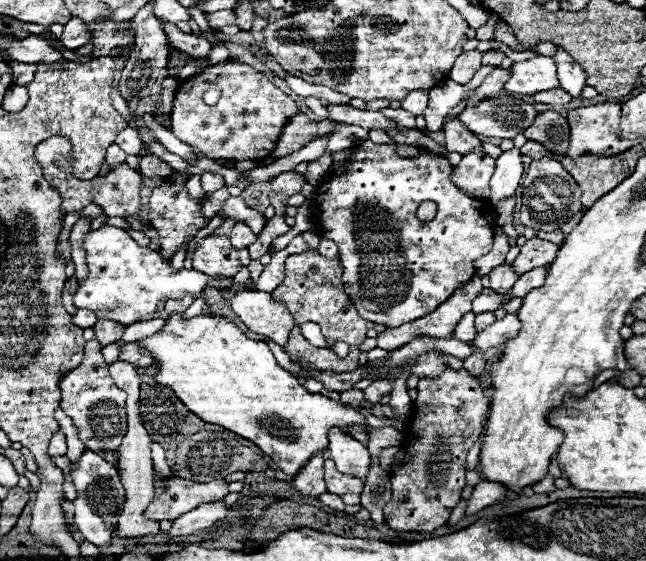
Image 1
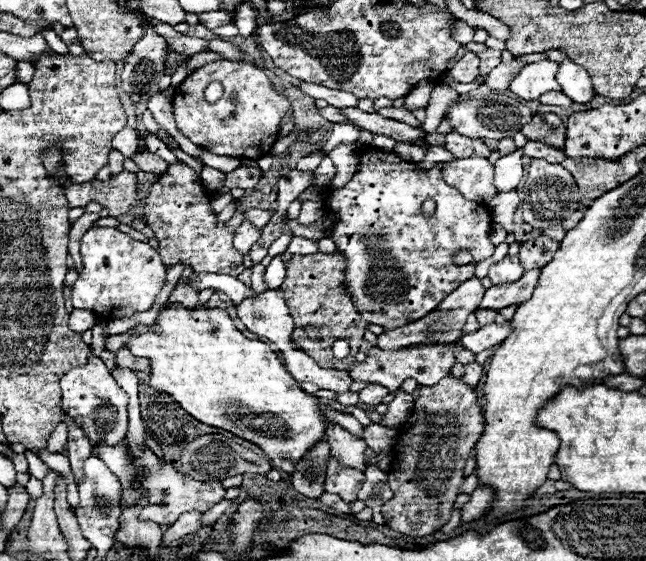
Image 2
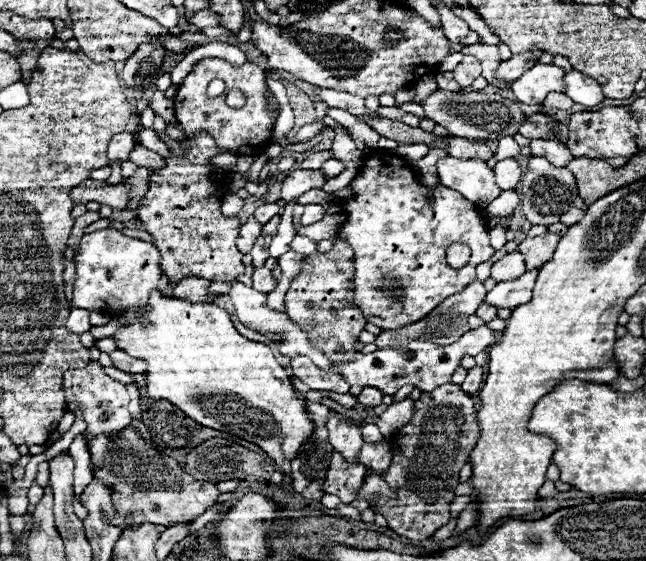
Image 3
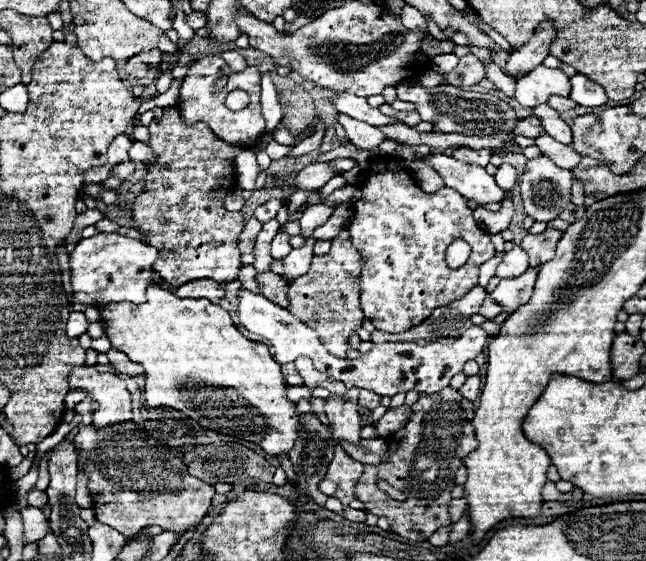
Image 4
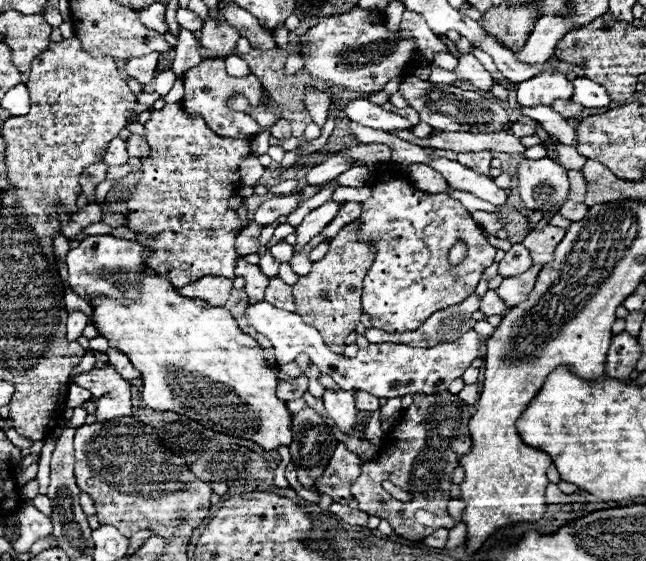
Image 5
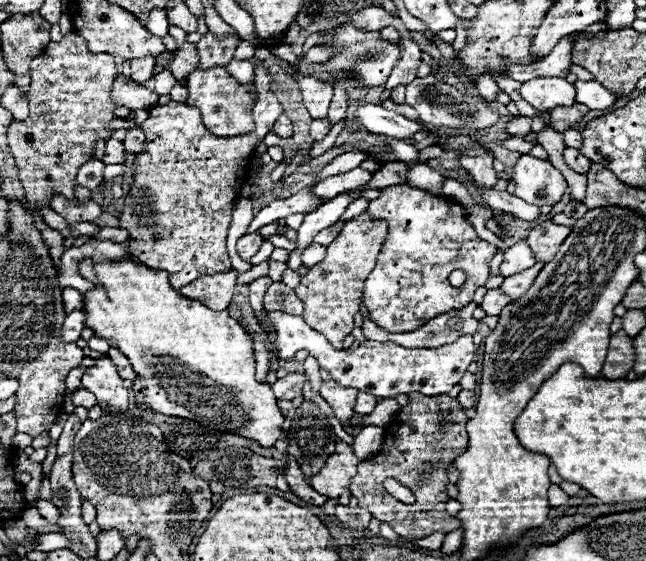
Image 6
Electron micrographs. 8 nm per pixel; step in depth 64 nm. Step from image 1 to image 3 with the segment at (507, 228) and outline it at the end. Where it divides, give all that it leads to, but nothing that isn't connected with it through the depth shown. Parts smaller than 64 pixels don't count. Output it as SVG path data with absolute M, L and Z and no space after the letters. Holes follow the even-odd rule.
M514 190L502 192L502 194L488 206L488 212L490 212L492 216L496 216L496 218L507 219L514 214L514 210L516 210L518 204L520 204L520 200L518 200L518 194L516 194Z

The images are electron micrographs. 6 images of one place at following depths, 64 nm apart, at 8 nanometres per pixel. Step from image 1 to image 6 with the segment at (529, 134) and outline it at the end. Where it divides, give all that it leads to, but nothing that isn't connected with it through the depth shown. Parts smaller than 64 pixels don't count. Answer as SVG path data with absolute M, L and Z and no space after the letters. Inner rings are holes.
M516 116L514 120L510 120L506 124L506 132L510 136L526 136L530 132L530 126L532 126L532 120L526 118L526 116Z

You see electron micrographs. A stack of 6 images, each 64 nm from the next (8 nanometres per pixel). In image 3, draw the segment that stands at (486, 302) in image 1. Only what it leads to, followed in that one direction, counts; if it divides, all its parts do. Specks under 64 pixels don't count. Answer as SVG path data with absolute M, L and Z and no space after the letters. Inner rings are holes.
M530 270L530 272L522 274L518 280L498 282L486 294L484 302L490 306L496 306L496 308L514 308L514 306L526 304L526 302L530 302L536 276L538 276L538 270Z

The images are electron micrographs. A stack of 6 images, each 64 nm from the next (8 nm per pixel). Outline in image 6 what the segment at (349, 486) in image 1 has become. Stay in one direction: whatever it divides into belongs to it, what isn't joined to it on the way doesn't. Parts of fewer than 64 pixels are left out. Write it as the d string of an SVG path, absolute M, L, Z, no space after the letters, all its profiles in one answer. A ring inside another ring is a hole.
M338 442L334 454L326 460L326 466L310 480L310 486L322 496L334 498L338 504L348 504L352 494L348 490L350 480L356 474L358 458L346 442Z

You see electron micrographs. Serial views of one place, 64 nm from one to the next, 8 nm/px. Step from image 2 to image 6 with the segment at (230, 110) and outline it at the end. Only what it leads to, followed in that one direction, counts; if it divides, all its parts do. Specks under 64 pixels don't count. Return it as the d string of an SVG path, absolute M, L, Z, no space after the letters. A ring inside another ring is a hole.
M212 66L212 68L196 68L188 80L188 106L194 106L202 112L204 126L216 134L216 136L242 136L254 130L252 120L252 106L256 102L256 94L248 84L240 84L236 78L232 78L224 66Z

